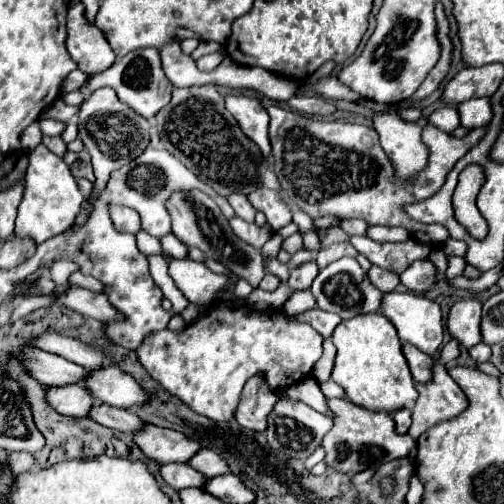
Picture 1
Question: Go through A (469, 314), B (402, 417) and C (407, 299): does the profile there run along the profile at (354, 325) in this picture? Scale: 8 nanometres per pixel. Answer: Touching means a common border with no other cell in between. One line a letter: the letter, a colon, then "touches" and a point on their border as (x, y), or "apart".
A: apart
B: touches (401, 408)
C: touches (393, 325)

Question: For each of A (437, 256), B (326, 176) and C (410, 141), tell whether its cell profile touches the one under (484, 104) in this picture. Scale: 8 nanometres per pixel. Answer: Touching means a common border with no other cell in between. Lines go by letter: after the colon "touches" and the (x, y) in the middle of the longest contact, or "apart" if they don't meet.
A: apart
B: touches (479, 126)
C: apart

